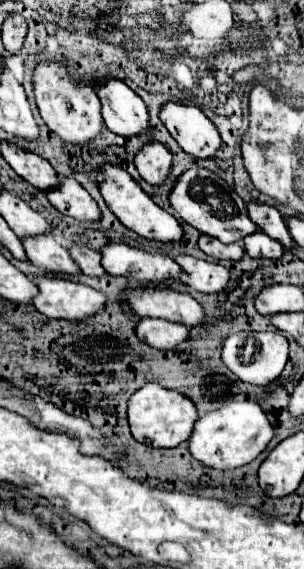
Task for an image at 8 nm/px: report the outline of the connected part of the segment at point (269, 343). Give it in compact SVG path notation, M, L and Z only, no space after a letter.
M240 332L230 336L222 348L224 364L248 384L270 384L280 376L288 360L288 340L274 332Z

